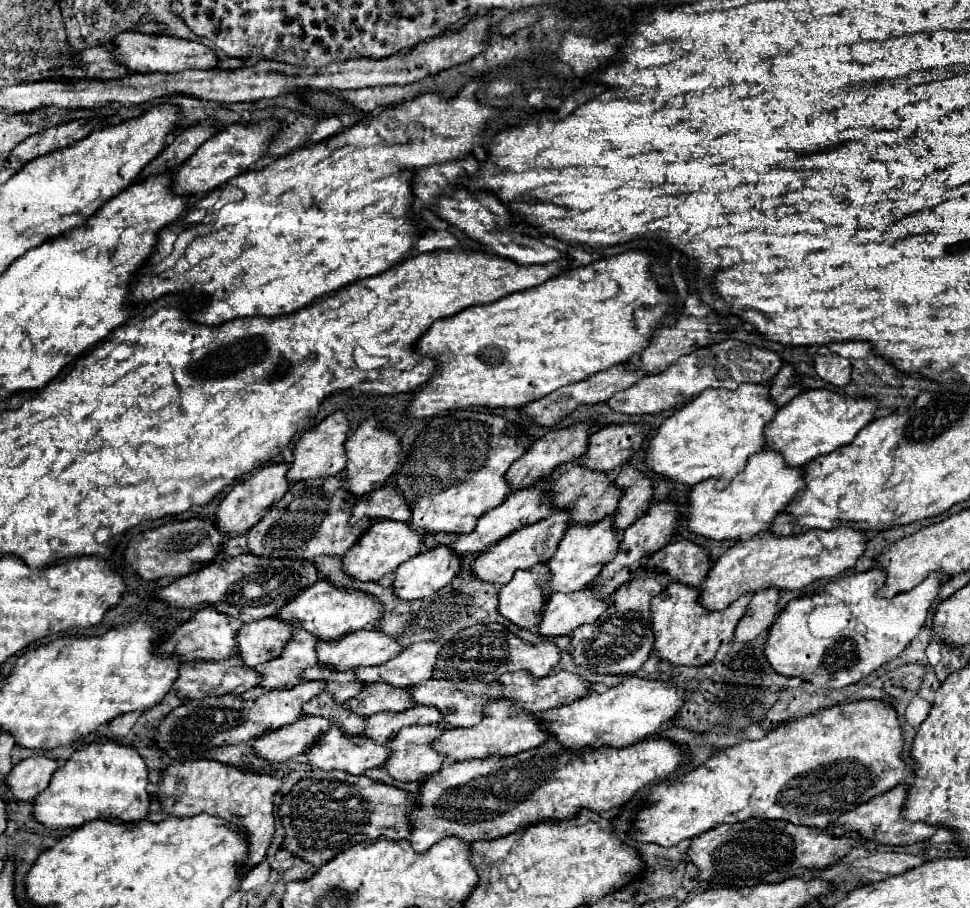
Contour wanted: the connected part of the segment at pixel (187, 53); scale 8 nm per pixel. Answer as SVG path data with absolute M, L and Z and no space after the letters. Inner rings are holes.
M126 31L120 37L116 37L114 45L116 45L118 61L126 63L132 73L150 73L150 71L178 73L188 69L216 69L220 63L218 55L206 45L188 39L170 37L170 35L142 35L136 31Z

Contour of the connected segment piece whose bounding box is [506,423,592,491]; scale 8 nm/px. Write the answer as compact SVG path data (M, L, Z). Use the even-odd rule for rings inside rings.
M572 423L570 427L548 431L544 437L536 439L536 441L532 443L532 447L530 447L518 461L514 461L512 467L510 467L508 473L506 473L506 479L508 479L508 483L512 485L512 489L516 491L516 489L530 487L530 485L534 485L536 481L548 477L548 475L552 473L552 469L558 467L560 463L582 457L584 451L588 449L590 431L592 431L592 423Z

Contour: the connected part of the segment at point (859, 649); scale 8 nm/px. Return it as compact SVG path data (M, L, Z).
M870 569L864 573L854 573L838 581L826 583L818 593L802 595L798 599L792 599L782 613L774 619L770 627L770 637L766 645L766 657L772 663L772 669L776 669L782 675L798 675L806 681L814 683L820 689L844 689L852 683L858 683L884 663L898 657L910 641L920 633L920 629L926 623L928 611L932 603L936 601L936 595L940 587L944 585L948 577L944 573L936 571L930 573L920 585L916 585L910 591L898 593L894 597L878 597L878 591L886 585L886 573L882 569Z

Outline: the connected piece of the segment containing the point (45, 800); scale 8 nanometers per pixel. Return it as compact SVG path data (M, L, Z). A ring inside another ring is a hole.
M96 739L88 745L82 745L72 753L64 767L60 767L44 793L34 799L34 817L50 829L80 827L92 819L114 819L114 821L140 821L148 815L150 793L148 793L148 767L144 759L132 745L122 745L112 739Z

